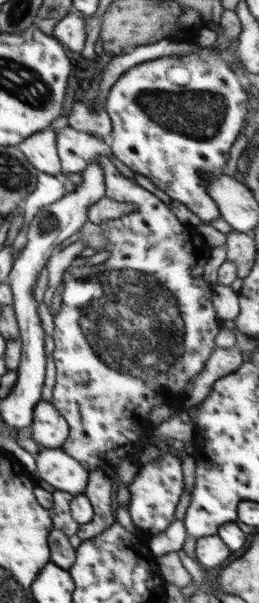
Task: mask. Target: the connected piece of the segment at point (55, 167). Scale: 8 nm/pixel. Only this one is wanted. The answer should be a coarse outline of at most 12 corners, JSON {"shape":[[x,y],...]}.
{"shape":[[38,131],[17,147],[39,172],[61,174],[56,131]]}

